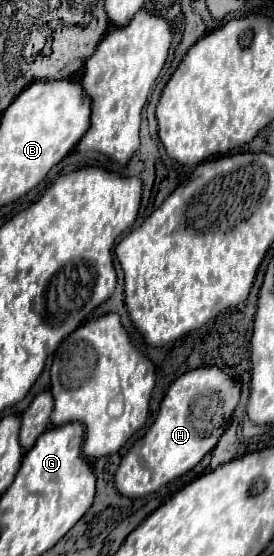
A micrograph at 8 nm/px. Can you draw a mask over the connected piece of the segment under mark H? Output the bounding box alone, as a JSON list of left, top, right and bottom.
[116,366,240,498]

